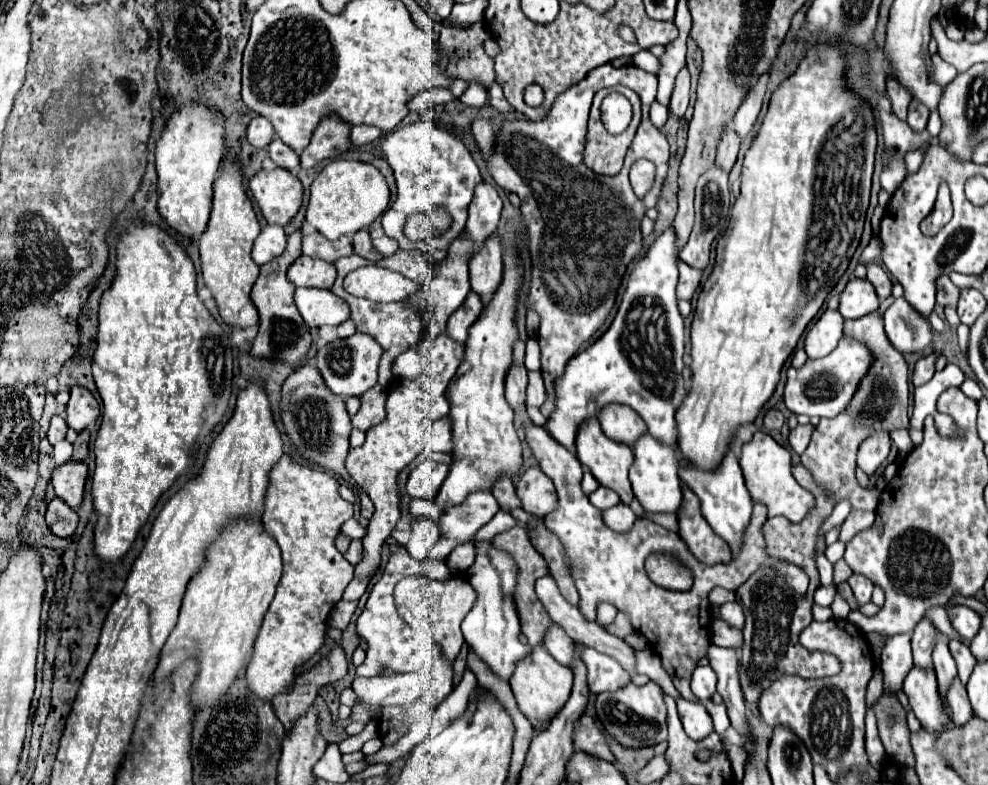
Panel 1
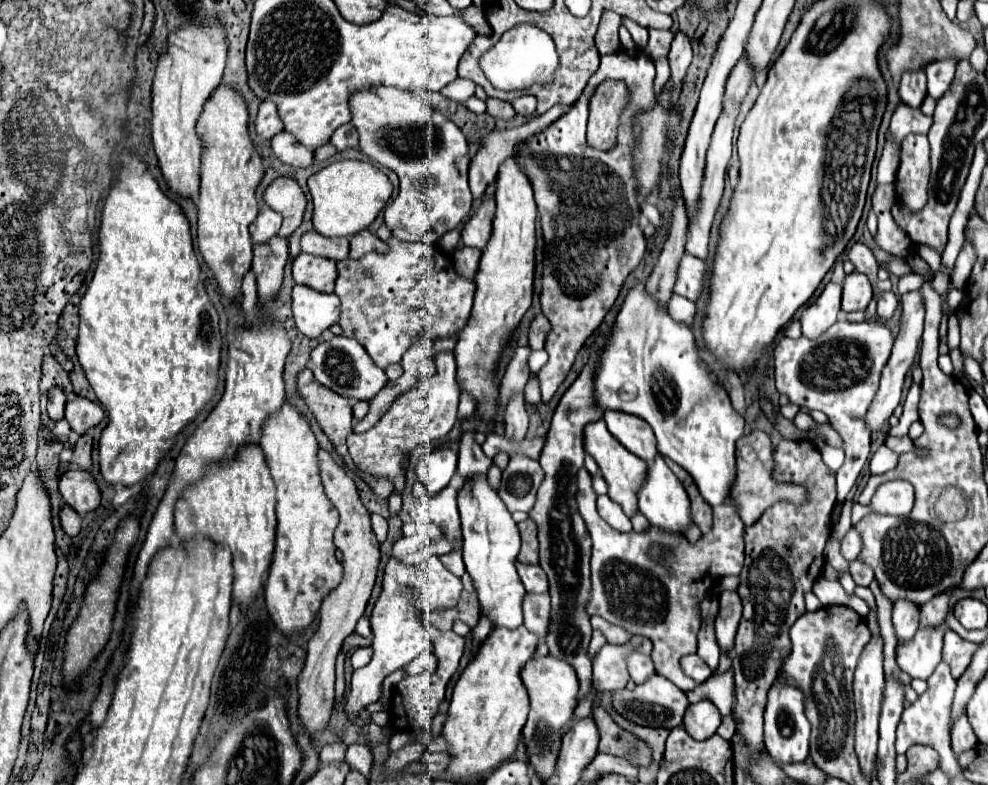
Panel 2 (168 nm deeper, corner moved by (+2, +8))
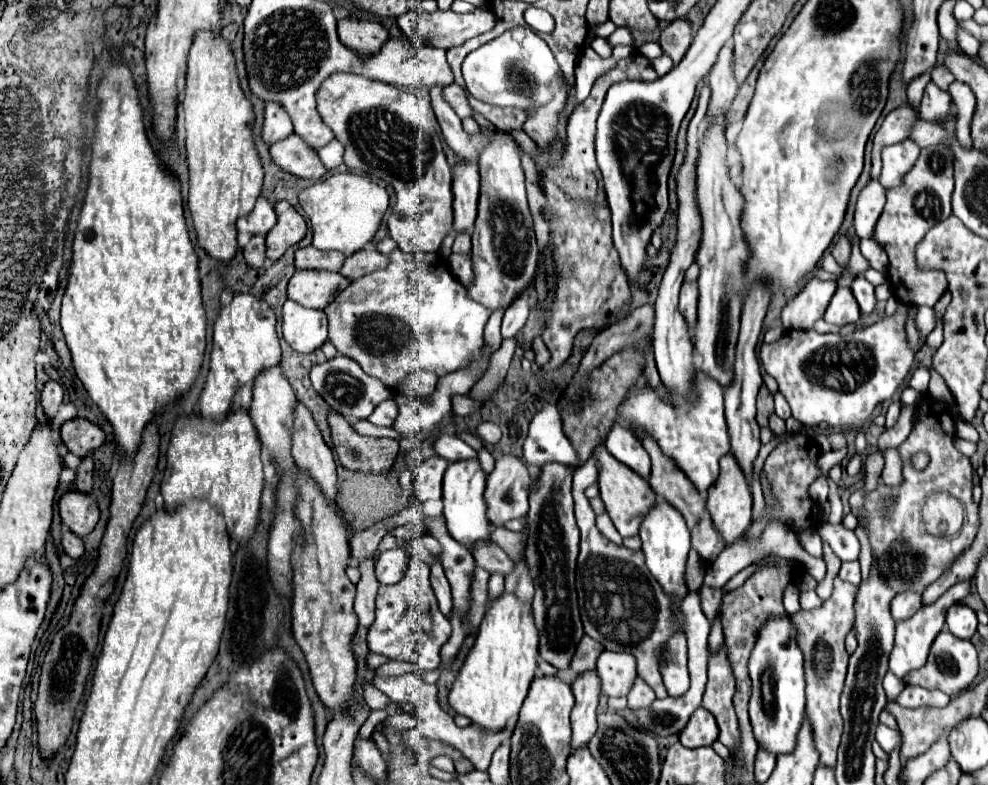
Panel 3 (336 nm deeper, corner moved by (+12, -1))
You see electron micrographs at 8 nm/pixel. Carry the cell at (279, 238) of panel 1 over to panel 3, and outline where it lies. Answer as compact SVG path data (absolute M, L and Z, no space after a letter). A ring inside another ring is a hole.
M259 198L253 212L239 218L237 230L239 230L239 234L267 236L267 232L275 226L275 222L277 222L277 216L275 216L273 206L265 198Z

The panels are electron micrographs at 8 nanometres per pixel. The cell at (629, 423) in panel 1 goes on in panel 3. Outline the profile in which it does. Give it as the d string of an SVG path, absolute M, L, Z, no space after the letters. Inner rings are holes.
M613 424L611 430L605 436L605 448L623 464L627 464L631 470L635 470L641 478L649 478L651 462L649 454L645 452L641 440L635 432L631 432L623 424Z

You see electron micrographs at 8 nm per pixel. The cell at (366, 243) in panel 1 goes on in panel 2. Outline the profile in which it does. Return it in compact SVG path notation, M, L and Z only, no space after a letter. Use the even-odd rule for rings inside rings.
M365 229L361 233L357 233L351 239L351 253L349 253L349 257L361 259L367 253L376 252L375 245L378 245L378 239L375 230Z

